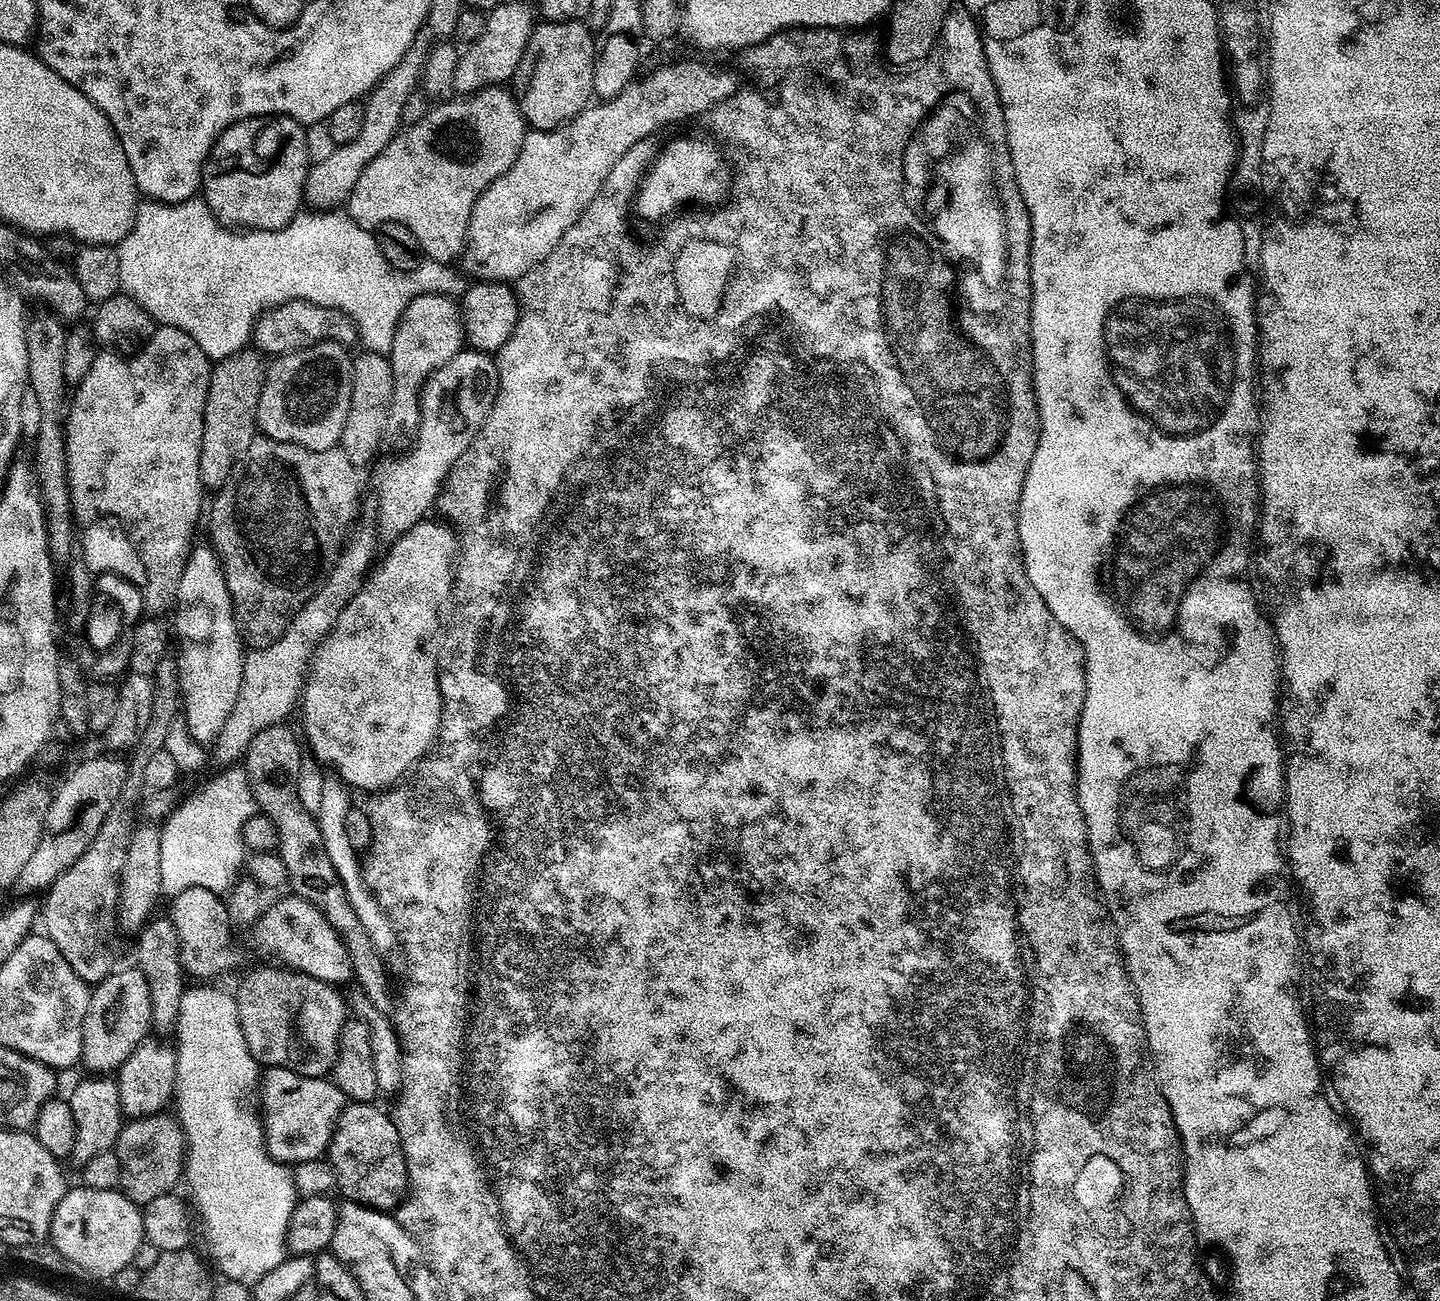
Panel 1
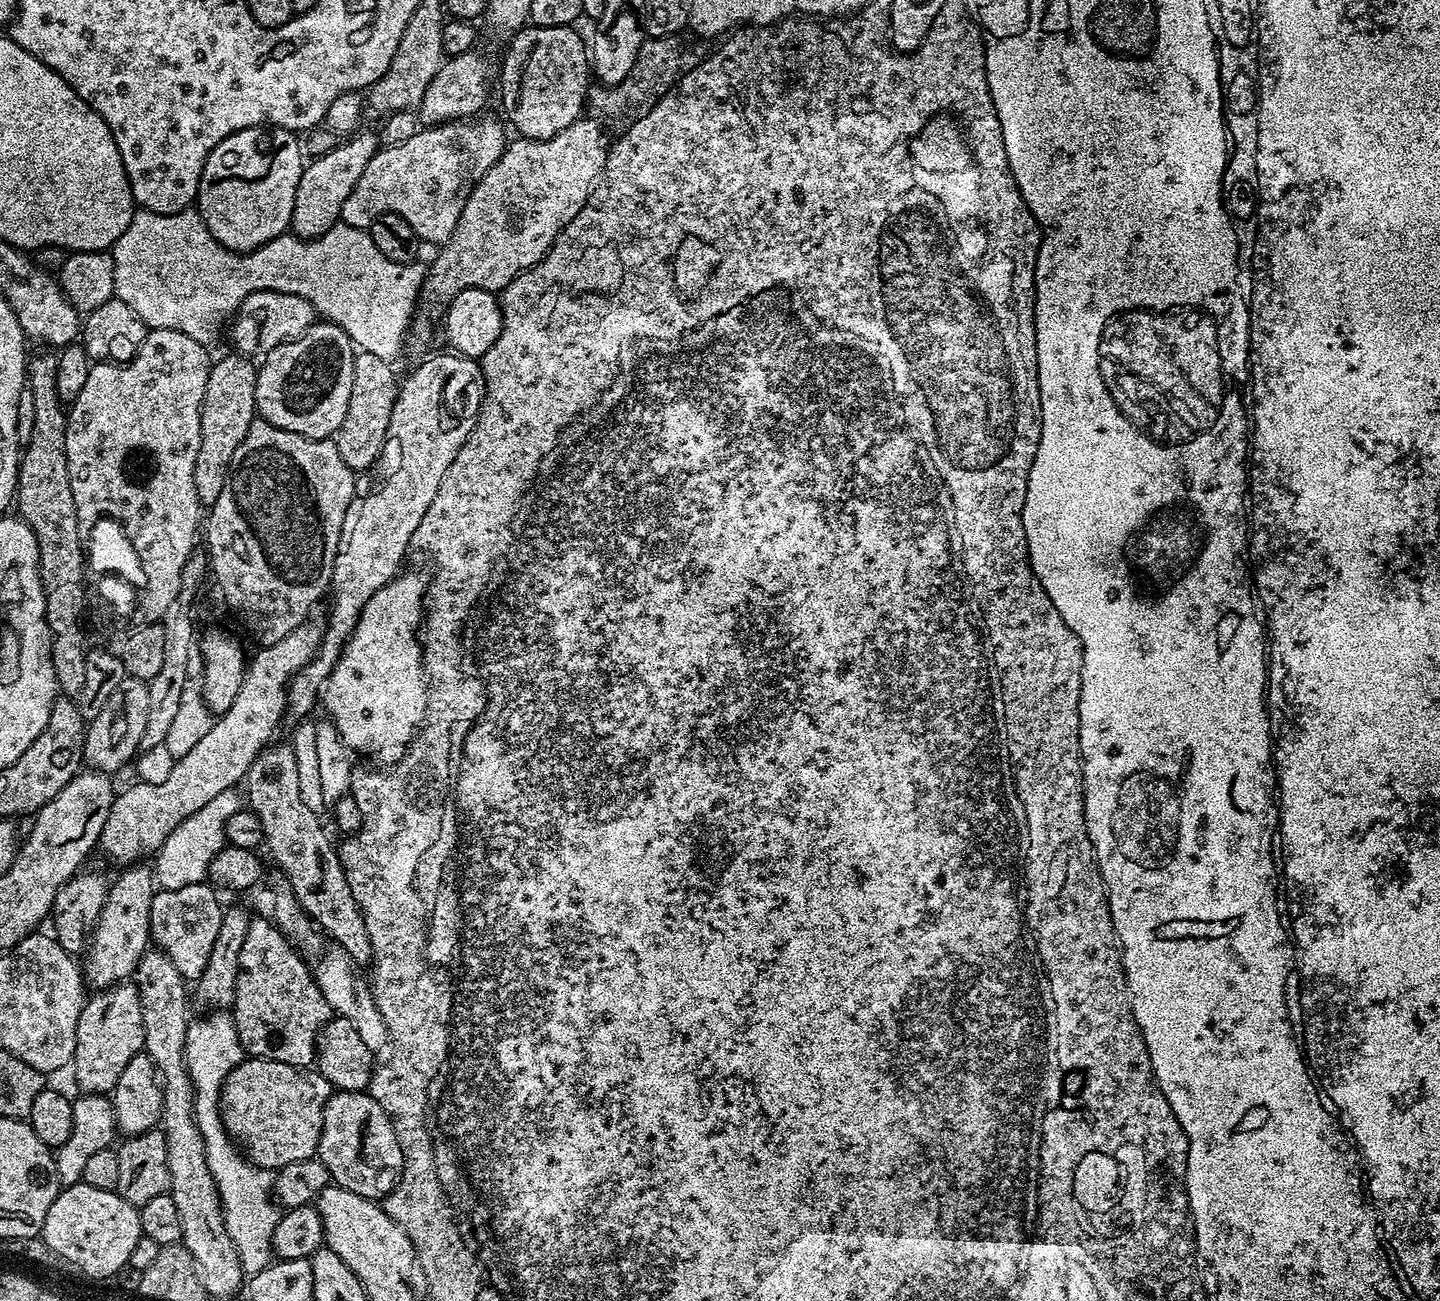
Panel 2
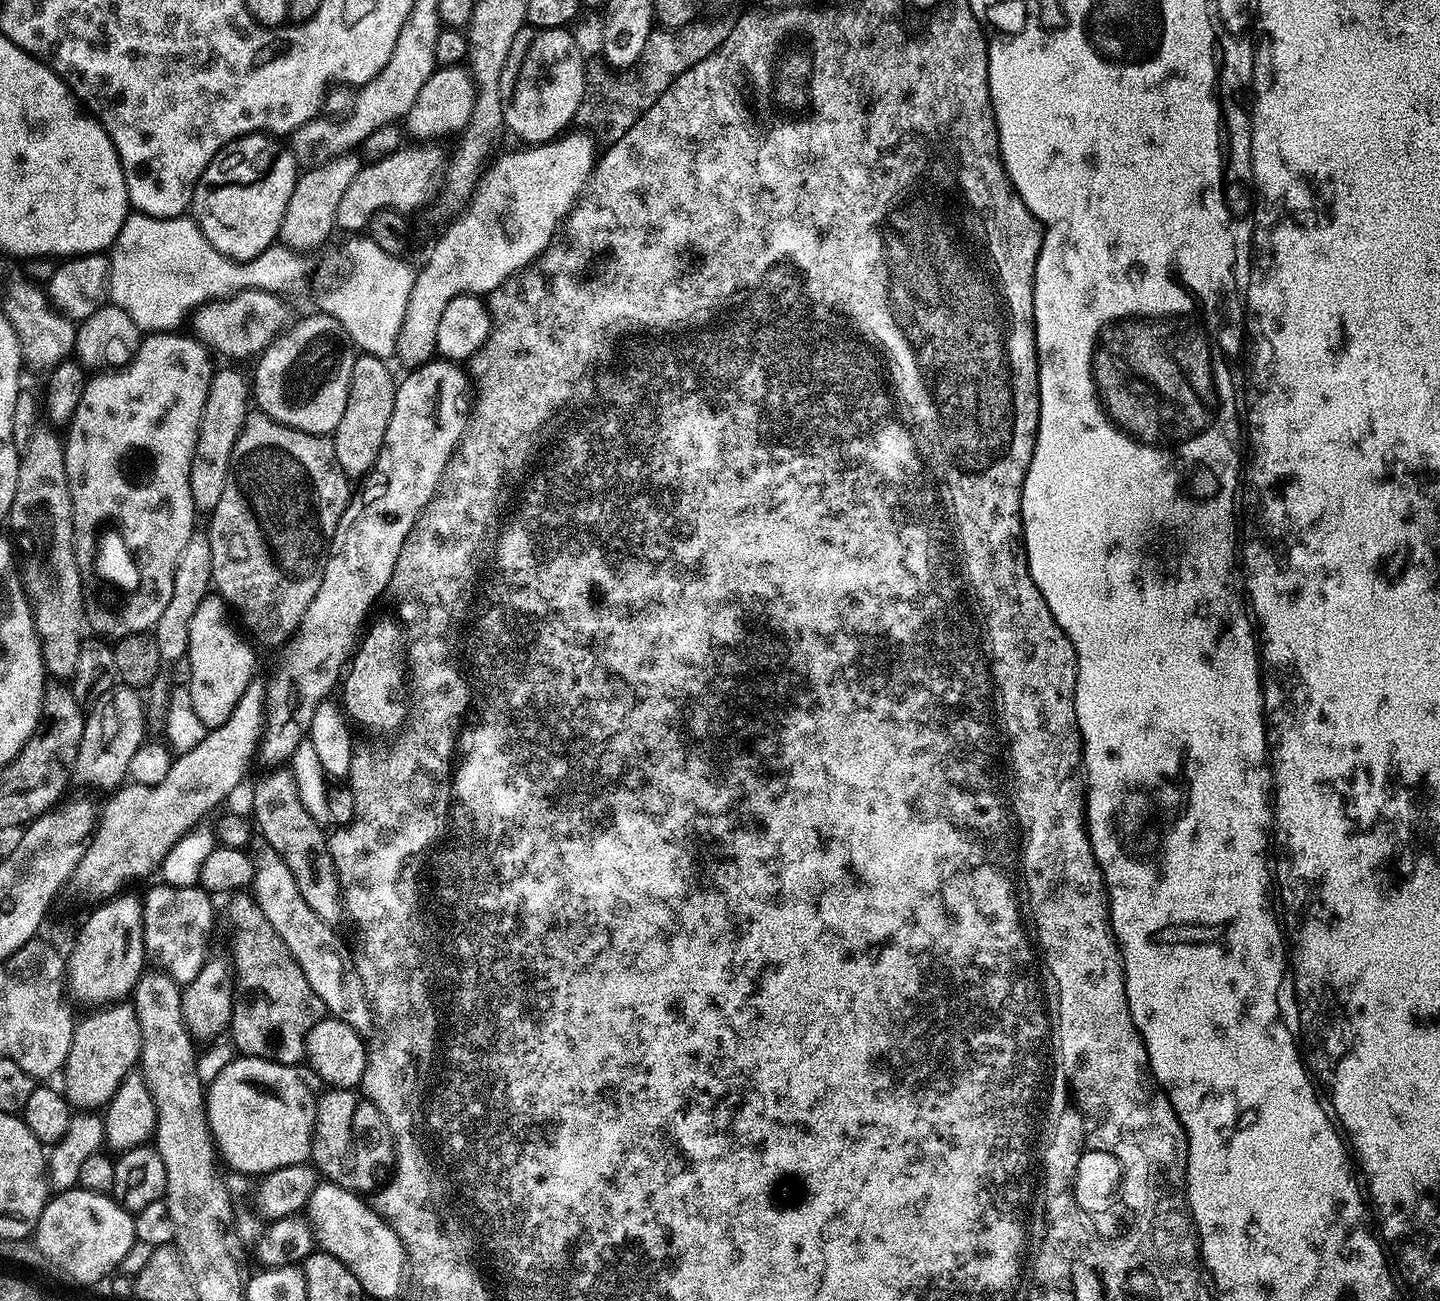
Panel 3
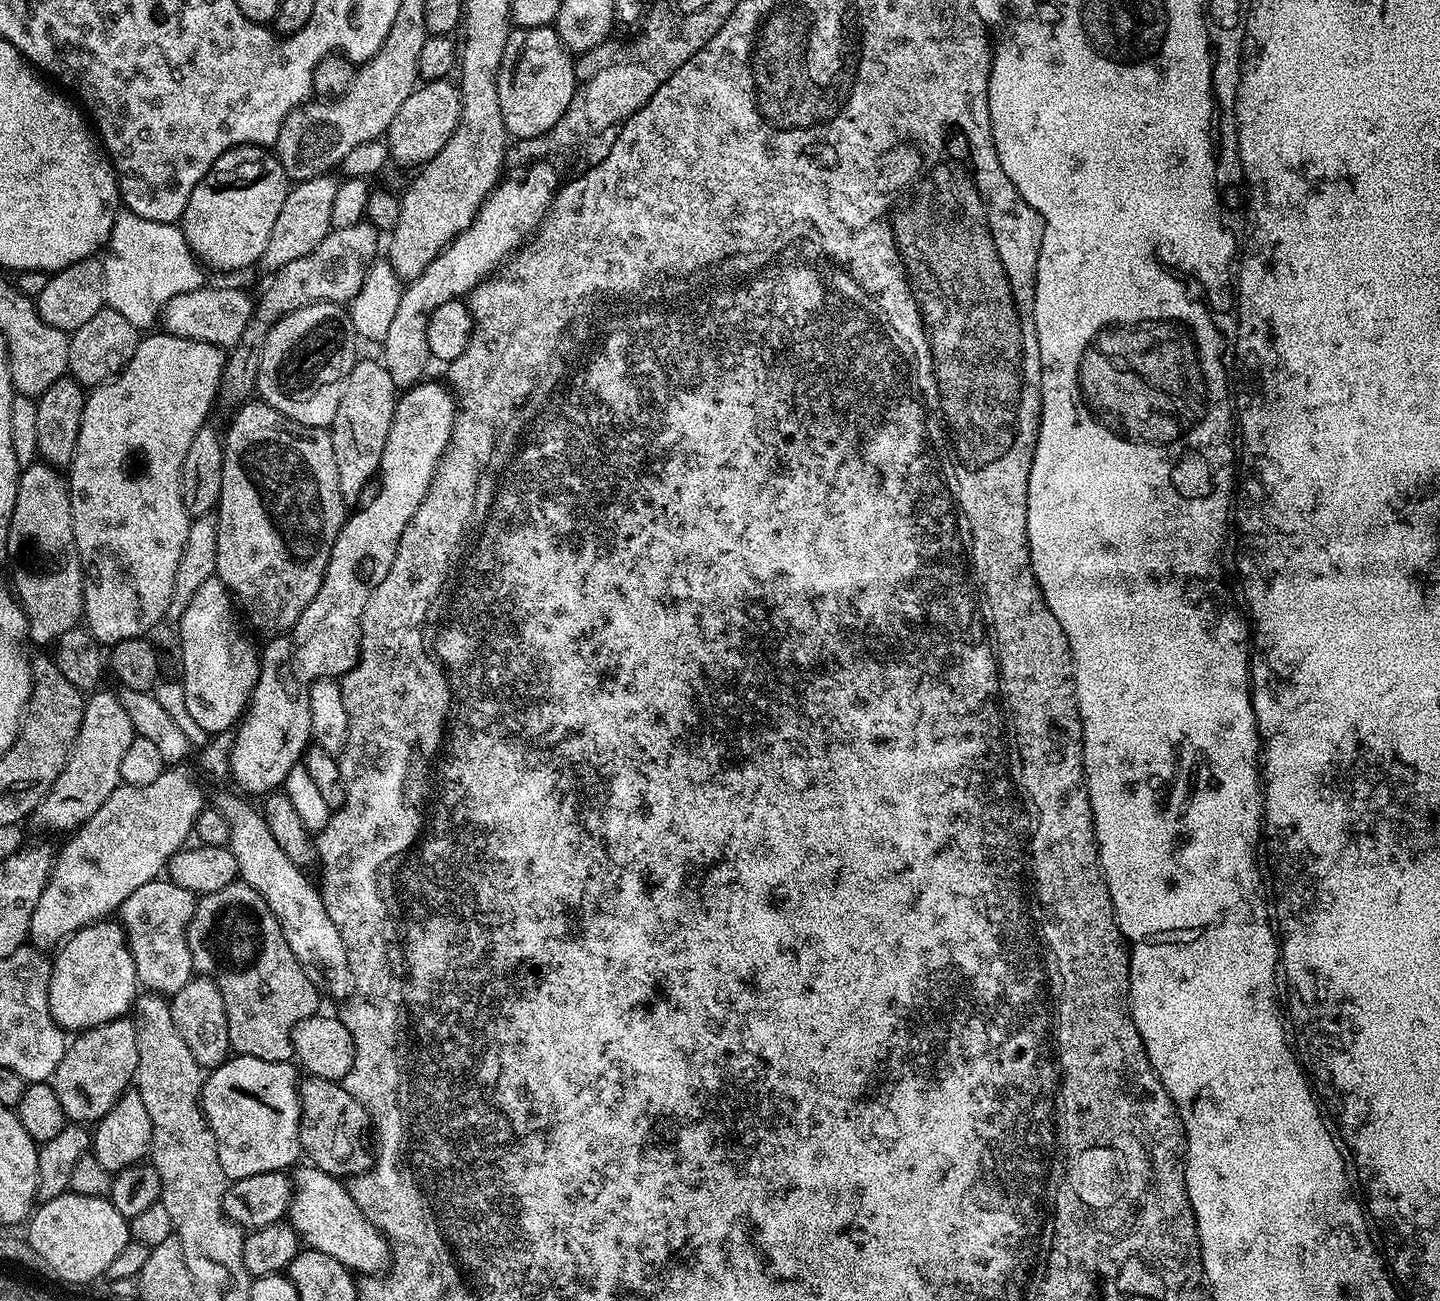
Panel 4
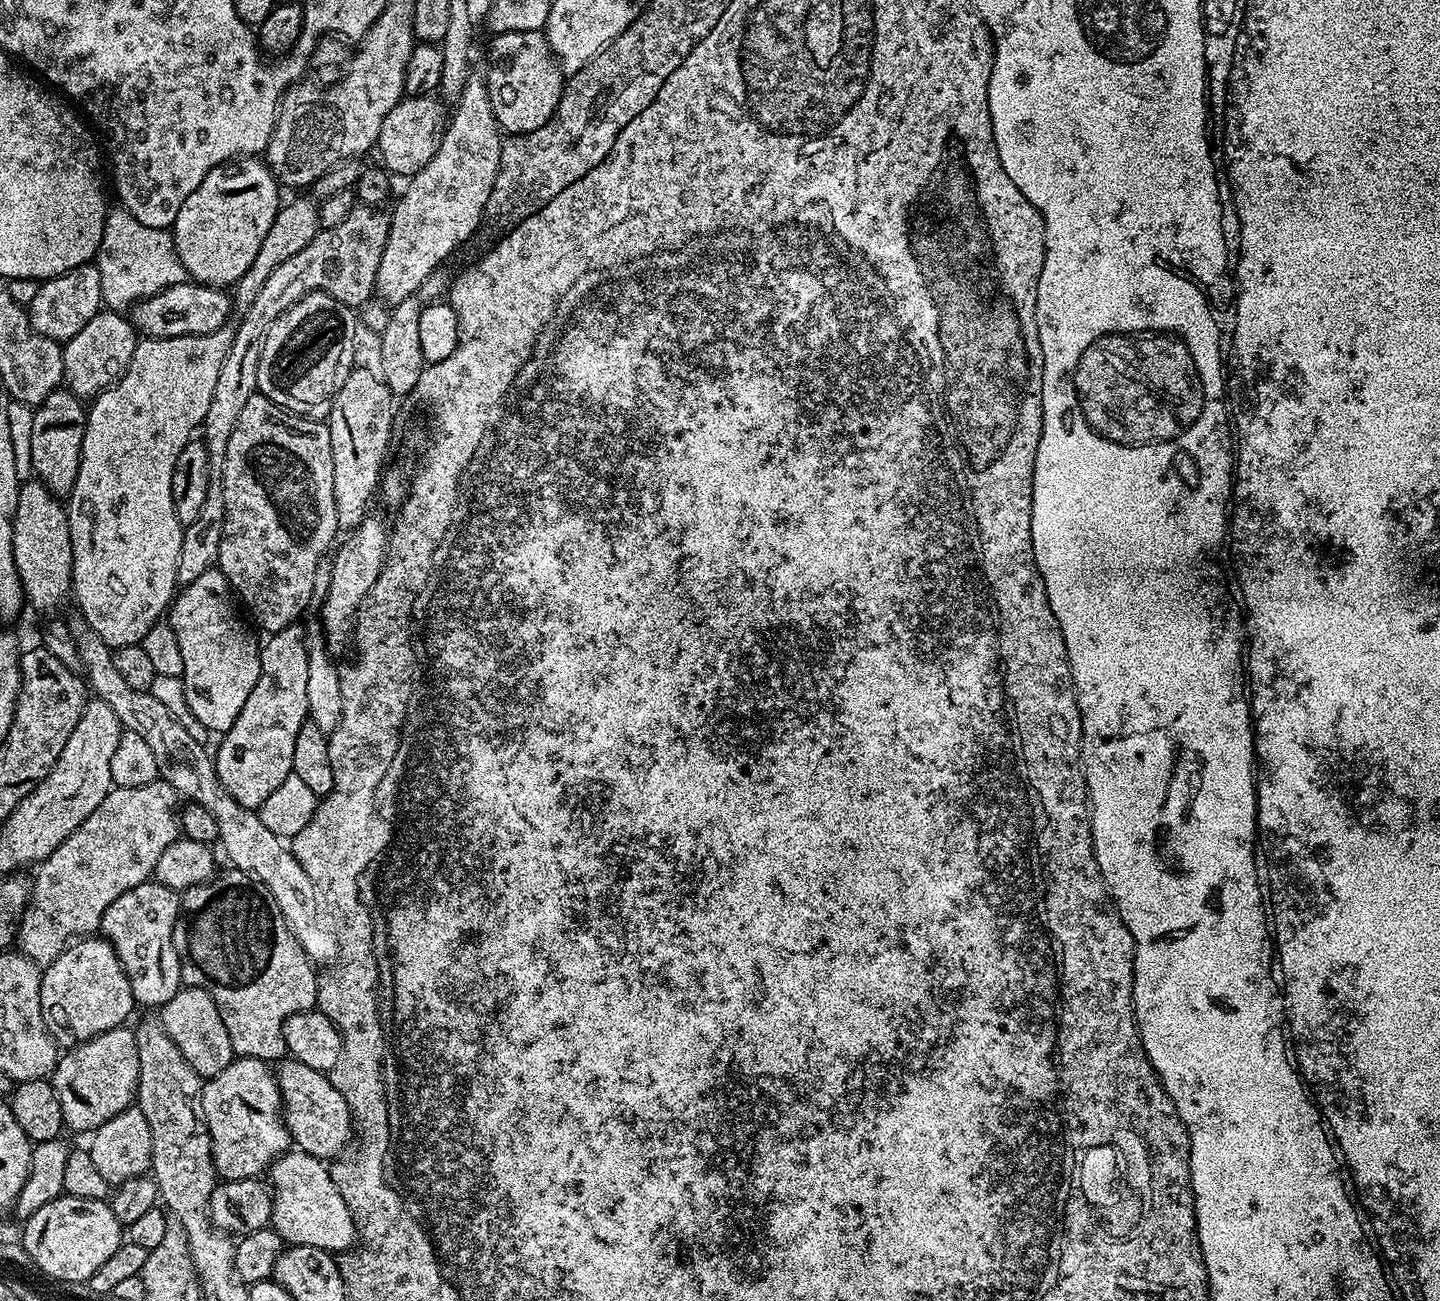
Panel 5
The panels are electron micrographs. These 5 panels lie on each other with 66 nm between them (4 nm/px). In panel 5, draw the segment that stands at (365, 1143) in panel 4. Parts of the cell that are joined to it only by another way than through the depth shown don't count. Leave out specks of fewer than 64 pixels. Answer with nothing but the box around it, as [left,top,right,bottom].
[274,1058,354,1162]

